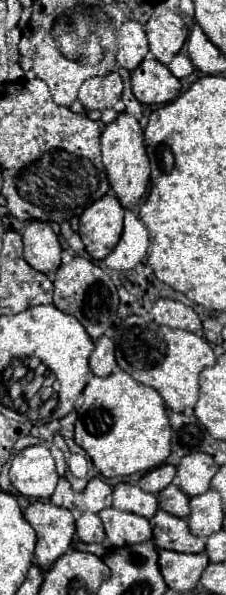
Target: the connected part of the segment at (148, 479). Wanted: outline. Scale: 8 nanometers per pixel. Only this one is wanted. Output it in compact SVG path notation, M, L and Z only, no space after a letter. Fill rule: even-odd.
M160 464L160 466L148 470L142 476L140 482L138 482L138 486L144 488L144 490L148 490L148 492L160 492L168 484L172 484L174 478L176 478L176 466L172 466L172 464Z

